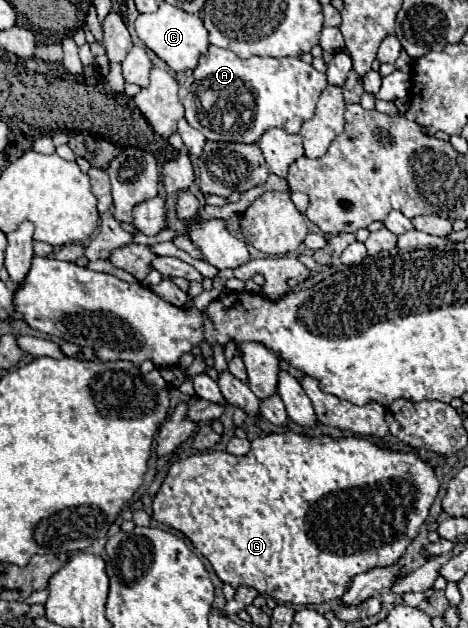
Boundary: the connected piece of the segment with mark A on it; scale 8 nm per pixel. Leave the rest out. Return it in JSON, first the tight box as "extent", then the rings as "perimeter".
{"extent":[180,46,326,142],"perimeter":[[[210,46],[206,54],[200,56],[198,68],[186,78],[180,86],[180,102],[186,110],[186,120],[200,130],[208,140],[222,142],[258,142],[268,128],[282,128],[290,134],[300,132],[302,124],[312,118],[320,92],[326,86],[326,74],[318,72],[312,64],[306,64],[302,58],[258,58],[248,60],[238,58],[232,50]]]}

